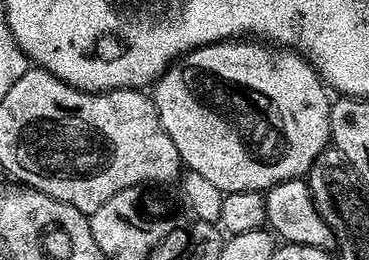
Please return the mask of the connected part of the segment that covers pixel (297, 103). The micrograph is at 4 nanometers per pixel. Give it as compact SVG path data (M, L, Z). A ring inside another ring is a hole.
M230 39L216 41L210 45L201 45L172 62L169 68L157 78L151 89L153 102L159 111L159 119L163 123L163 131L167 131L167 135L171 135L171 143L175 143L175 147L179 151L182 166L188 172L203 175L203 179L215 183L215 187L219 187L224 194L235 191L255 193L270 189L273 185L290 181L296 177L304 178L308 174L309 168L315 163L317 156L330 144L329 106L331 97L328 95L330 96L325 82L321 80L317 70L309 64L302 54L272 43L262 43L257 39Z

